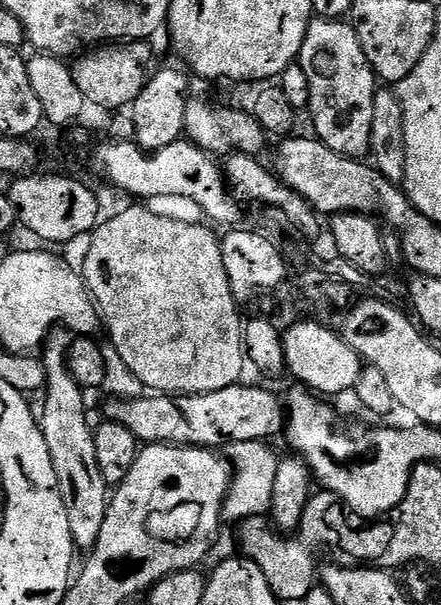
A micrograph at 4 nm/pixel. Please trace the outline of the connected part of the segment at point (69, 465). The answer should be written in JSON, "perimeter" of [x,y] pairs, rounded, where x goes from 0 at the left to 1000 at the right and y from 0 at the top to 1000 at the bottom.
{"perimeter":[[[145,545],[107,550],[95,569],[100,608],[100,683],[88,683],[86,699],[104,724],[104,744],[113,744],[113,764],[122,770],[127,803],[150,836],[150,856],[159,866],[166,894],[175,901],[206,901],[222,889],[222,876],[236,861],[236,841],[249,825],[249,802],[236,795],[222,770],[222,750],[213,750],[211,712],[195,704],[193,650],[170,628],[154,605],[159,555]]]}

